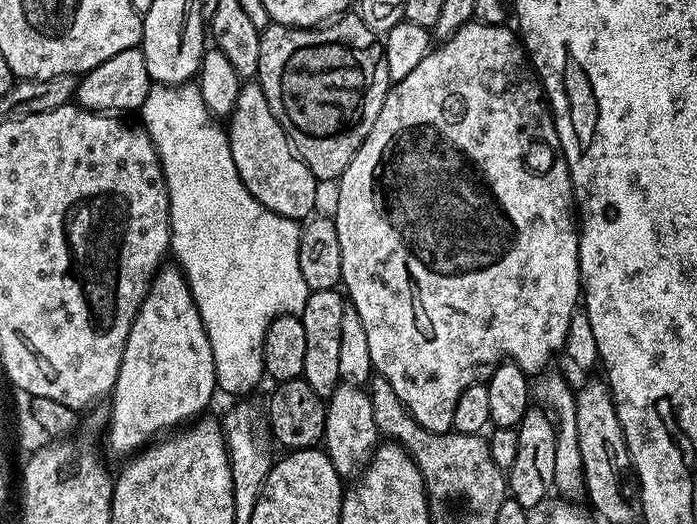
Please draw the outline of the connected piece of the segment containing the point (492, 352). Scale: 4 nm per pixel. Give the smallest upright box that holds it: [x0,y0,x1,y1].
[334,22,582,432]

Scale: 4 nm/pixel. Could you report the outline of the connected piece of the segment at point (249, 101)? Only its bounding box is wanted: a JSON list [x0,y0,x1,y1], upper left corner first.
[226,83,317,222]

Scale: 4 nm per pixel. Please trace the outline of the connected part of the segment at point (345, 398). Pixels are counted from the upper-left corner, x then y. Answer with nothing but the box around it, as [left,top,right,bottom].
[322,382,378,478]

